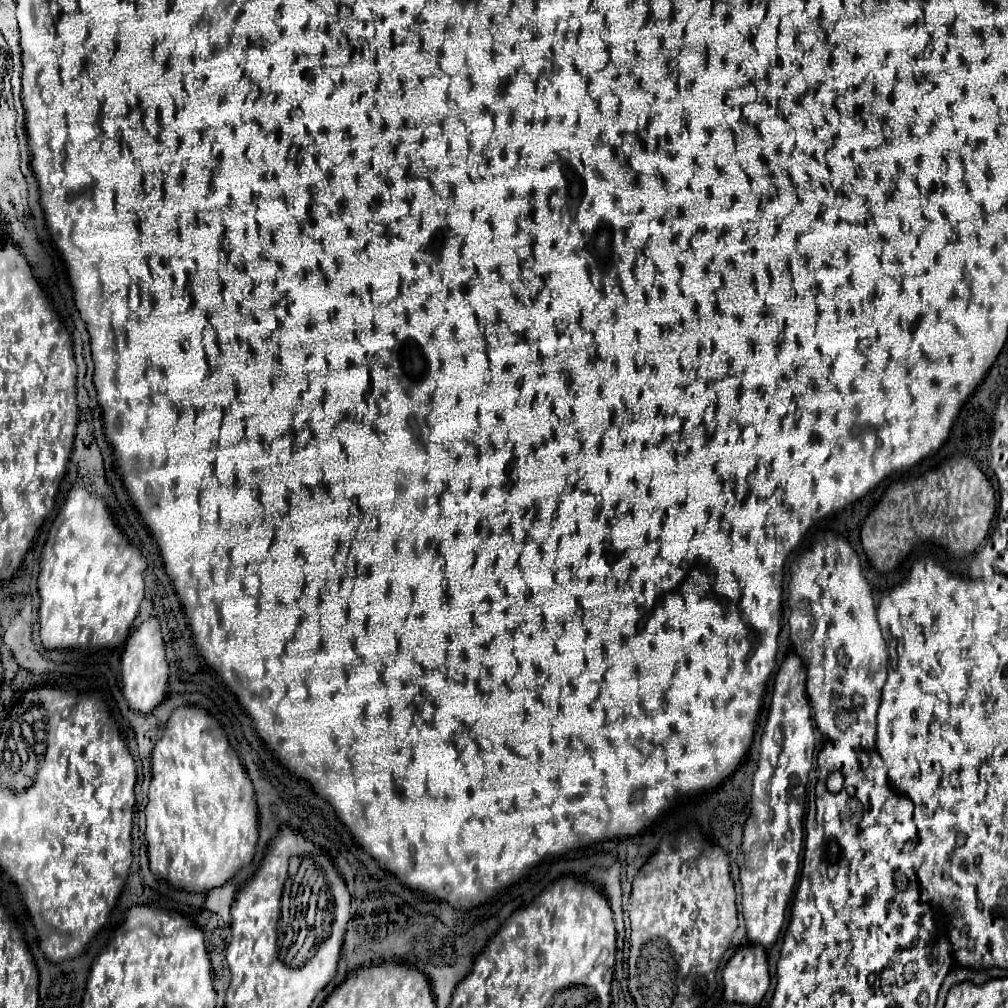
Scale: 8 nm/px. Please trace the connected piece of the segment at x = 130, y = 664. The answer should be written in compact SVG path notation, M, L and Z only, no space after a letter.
M146 619L126 641L126 649L122 655L122 693L128 701L128 707L134 713L148 715L158 707L166 697L168 687L168 661L166 647L160 633L158 619Z

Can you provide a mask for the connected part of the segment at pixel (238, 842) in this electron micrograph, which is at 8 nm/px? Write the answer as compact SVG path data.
M178 707L172 711L162 739L152 751L154 773L148 791L146 841L152 873L172 887L188 893L204 893L226 885L244 865L254 859L258 841L258 819L252 783L230 747L220 723L198 707Z

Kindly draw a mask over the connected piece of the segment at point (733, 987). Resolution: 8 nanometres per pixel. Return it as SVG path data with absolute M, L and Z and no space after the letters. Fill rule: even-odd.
M754 945L740 947L734 953L734 957L726 963L722 979L724 979L724 999L728 1003L756 1007L770 987L766 951Z

